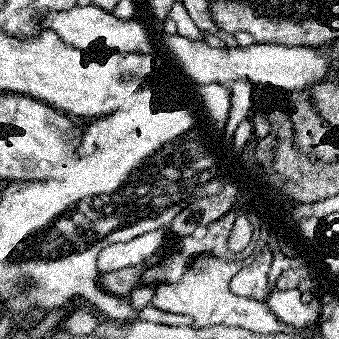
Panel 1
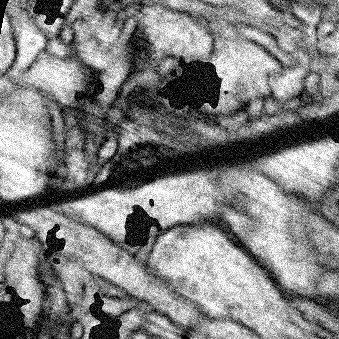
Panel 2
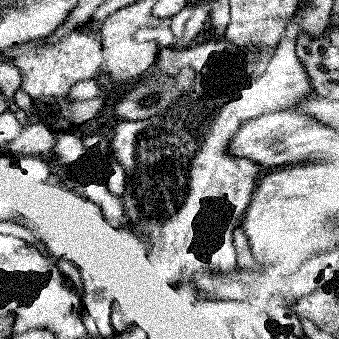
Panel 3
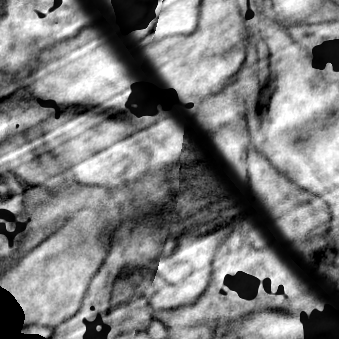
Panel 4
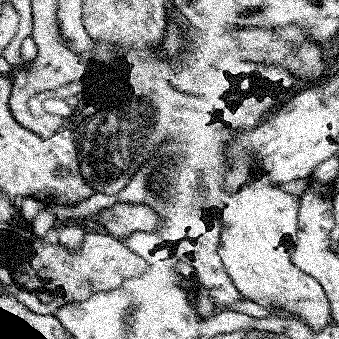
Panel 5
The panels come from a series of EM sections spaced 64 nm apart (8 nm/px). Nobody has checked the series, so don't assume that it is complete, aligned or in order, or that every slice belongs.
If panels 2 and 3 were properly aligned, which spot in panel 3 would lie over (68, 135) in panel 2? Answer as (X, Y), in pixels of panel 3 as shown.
(43, 237)

